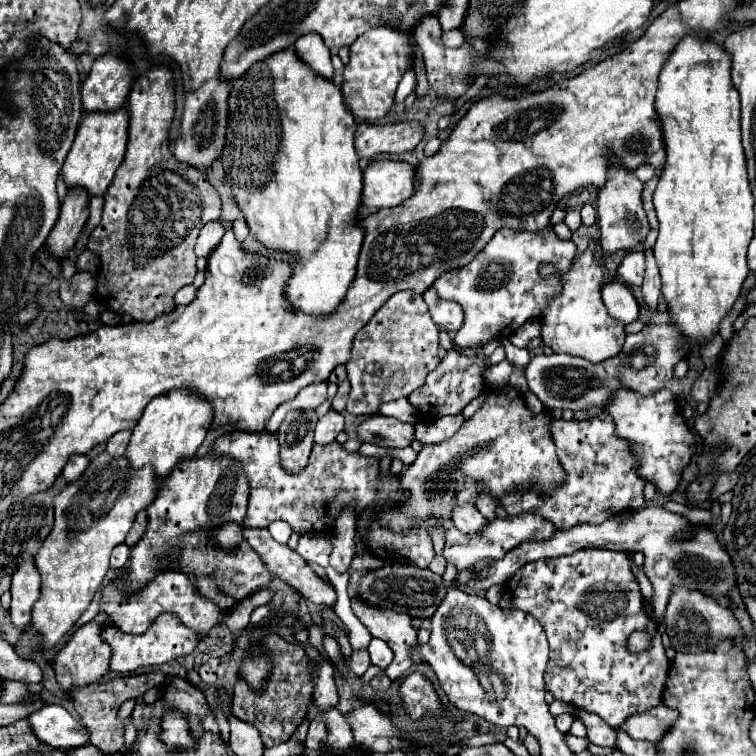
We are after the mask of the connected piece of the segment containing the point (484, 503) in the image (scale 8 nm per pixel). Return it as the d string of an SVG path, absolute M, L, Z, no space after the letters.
M482 495L480 499L478 499L480 503L478 503L478 510L482 515L488 520L492 521L496 518L495 509L498 505L496 501L492 501L492 497L486 497L486 495Z

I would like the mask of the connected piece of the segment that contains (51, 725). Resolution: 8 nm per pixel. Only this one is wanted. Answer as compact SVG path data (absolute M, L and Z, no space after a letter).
M42 701L42 707L32 713L28 721L36 737L54 749L70 749L88 743L88 729L60 705Z

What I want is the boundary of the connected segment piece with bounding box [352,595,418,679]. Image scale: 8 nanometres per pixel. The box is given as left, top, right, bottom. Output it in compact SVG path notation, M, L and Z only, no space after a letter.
M360 595L352 597L352 611L372 637L386 641L394 651L394 661L388 665L386 675L390 679L398 679L402 673L406 673L410 667L408 649L418 643L416 629L410 625L410 617L392 609L378 609L378 605L368 605Z

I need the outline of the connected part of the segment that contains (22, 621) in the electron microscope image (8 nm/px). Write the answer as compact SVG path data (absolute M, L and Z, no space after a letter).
M34 563L20 565L12 575L12 603L10 603L10 619L12 625L20 631L26 629L32 617L32 607L40 597L40 573Z

